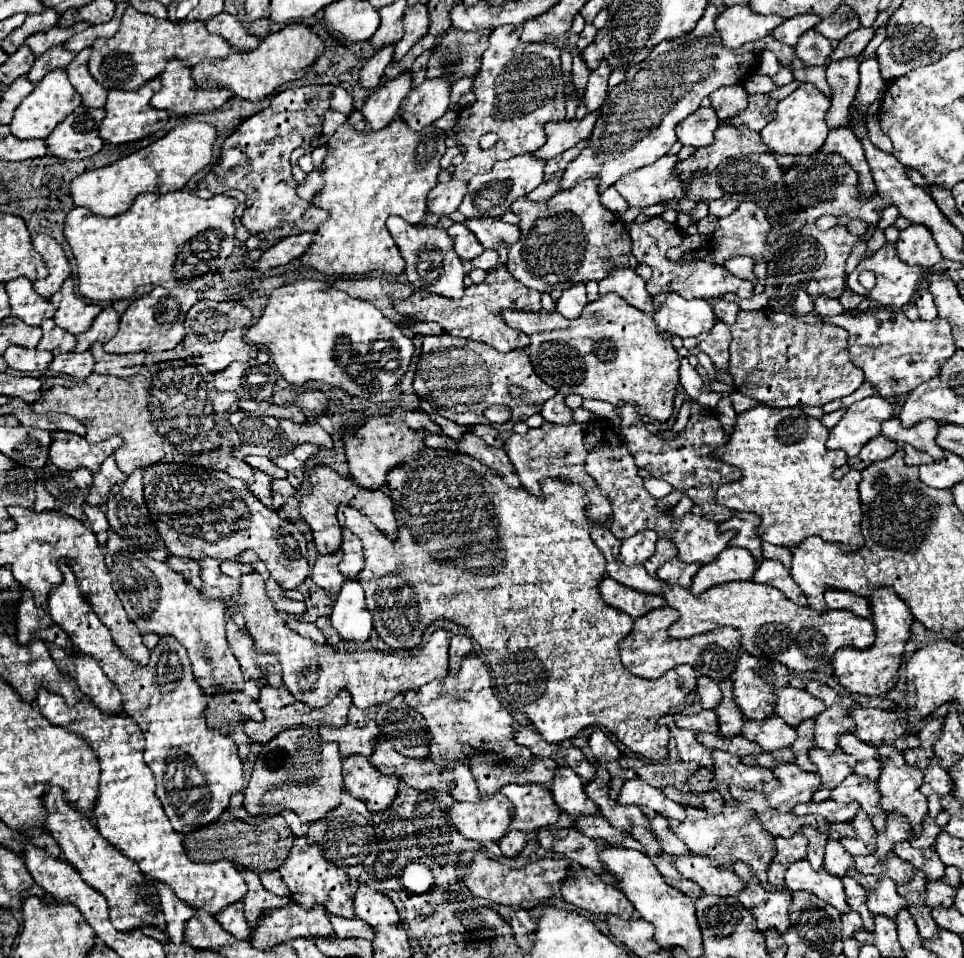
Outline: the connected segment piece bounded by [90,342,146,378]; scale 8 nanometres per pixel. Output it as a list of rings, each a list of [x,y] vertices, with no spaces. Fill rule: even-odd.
[[[94,342],[90,352],[94,354],[94,374],[114,374],[128,378],[138,372],[138,368],[144,364],[146,352],[134,352],[134,354],[108,354],[102,350],[102,344]]]

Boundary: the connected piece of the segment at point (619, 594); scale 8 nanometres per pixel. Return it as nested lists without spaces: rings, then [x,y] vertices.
[[[604,576],[604,580],[598,584],[598,592],[606,604],[630,614],[632,618],[638,618],[638,616],[642,616],[654,608],[662,608],[666,604],[662,596],[638,592],[634,588],[628,588],[624,584],[616,582],[610,576]]]

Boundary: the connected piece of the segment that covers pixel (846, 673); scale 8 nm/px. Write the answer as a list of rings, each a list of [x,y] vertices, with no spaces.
[[[876,588],[872,596],[868,598],[870,610],[872,610],[872,624],[876,630],[876,640],[870,648],[866,650],[856,650],[856,648],[838,648],[832,656],[832,668],[838,678],[838,682],[848,690],[856,694],[866,694],[866,696],[880,696],[886,694],[898,678],[898,668],[902,662],[902,652],[904,644],[910,636],[910,624],[914,620],[910,608],[896,596],[892,588]]]

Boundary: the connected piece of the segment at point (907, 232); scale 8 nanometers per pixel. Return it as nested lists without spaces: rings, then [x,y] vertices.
[[[910,224],[904,228],[896,242],[896,250],[906,264],[932,268],[940,262],[940,250],[932,238],[932,232],[924,224]]]

